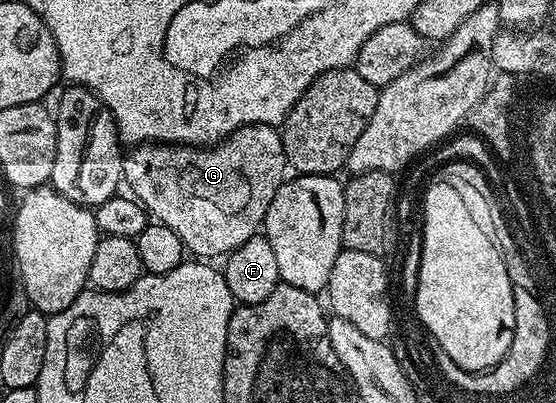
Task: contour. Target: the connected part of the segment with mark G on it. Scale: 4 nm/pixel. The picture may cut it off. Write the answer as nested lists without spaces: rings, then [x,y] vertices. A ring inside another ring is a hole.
[[[255,123],[249,127],[239,127],[233,135],[227,135],[221,139],[219,143],[208,145],[181,145],[179,143],[141,143],[131,148],[132,152],[127,152],[124,160],[124,177],[123,182],[126,184],[127,190],[131,192],[135,199],[144,206],[145,211],[155,222],[166,225],[166,229],[174,229],[174,233],[178,233],[178,237],[182,241],[185,252],[194,254],[204,261],[212,261],[215,255],[219,257],[227,257],[232,254],[234,249],[238,249],[238,245],[242,245],[246,241],[250,241],[250,237],[254,237],[263,228],[264,218],[266,217],[266,209],[270,209],[270,201],[274,201],[274,193],[278,193],[278,189],[286,182],[286,168],[288,167],[288,158],[284,155],[284,146],[282,145],[282,137],[277,128],[270,125],[262,125]]]

